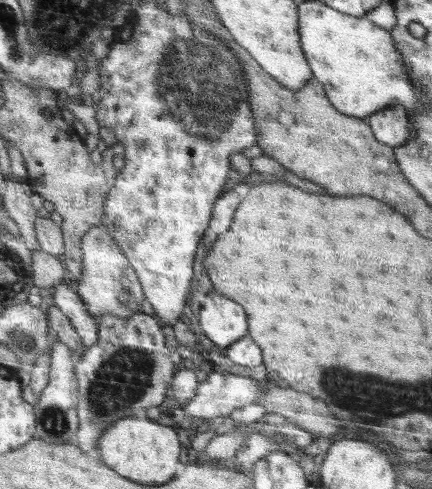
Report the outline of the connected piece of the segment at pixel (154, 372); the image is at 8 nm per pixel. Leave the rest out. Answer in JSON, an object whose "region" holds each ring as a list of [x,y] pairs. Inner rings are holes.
{"region":[[[111,312],[99,317],[99,341],[89,346],[85,355],[76,358],[75,376],[78,383],[76,412],[80,428],[76,431],[78,446],[86,454],[96,456],[99,439],[109,425],[139,415],[151,405],[165,399],[167,383],[173,371],[183,365],[181,355],[165,346],[162,323],[155,315],[139,312],[119,316]]]}

